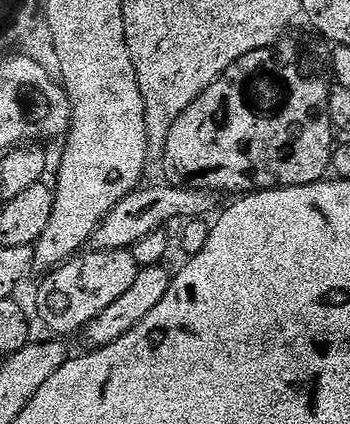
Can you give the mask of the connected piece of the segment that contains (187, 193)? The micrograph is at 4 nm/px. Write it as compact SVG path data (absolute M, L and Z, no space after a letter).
M164 184L165 186L149 186L146 190L136 188L130 191L129 195L123 200L119 200L119 204L115 204L115 208L111 208L111 212L104 218L95 228L95 232L89 235L87 243L88 249L91 250L128 250L133 247L143 236L147 236L155 230L165 230L168 222L173 222L176 218L180 220L188 220L191 218L205 218L213 209L218 209L214 191L211 190L190 190L183 186L174 186L172 184Z

